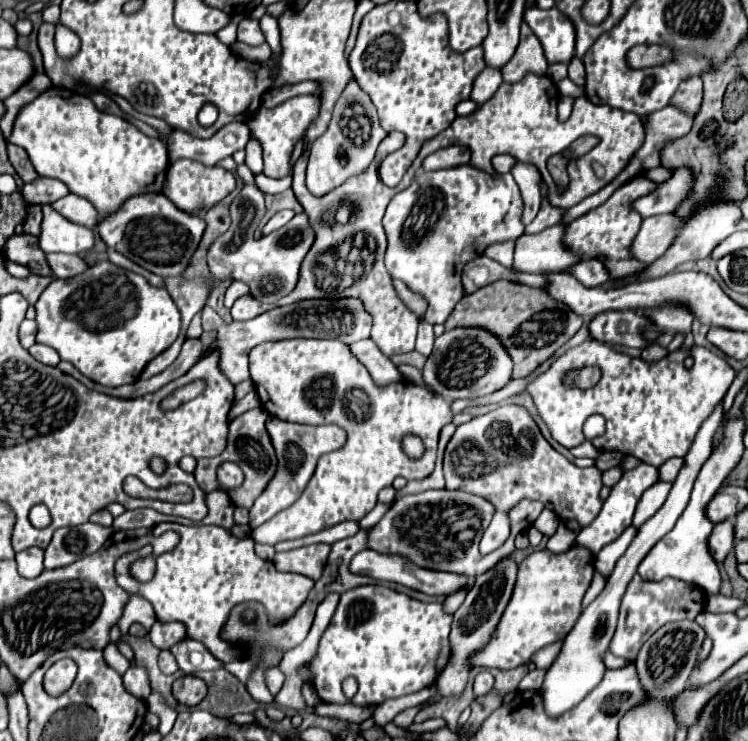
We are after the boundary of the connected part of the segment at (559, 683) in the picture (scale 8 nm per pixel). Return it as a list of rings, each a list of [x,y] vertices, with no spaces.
[[[722,403],[716,405],[716,409],[712,411],[712,415],[702,423],[700,431],[696,433],[696,439],[692,443],[692,449],[688,451],[688,455],[684,457],[686,463],[684,467],[680,469],[676,481],[674,481],[674,487],[666,499],[666,503],[638,529],[638,535],[634,537],[634,541],[630,543],[630,547],[626,549],[626,553],[618,559],[604,591],[588,605],[588,609],[580,615],[580,619],[576,621],[576,625],[572,627],[572,631],[568,633],[568,637],[564,639],[564,647],[560,651],[560,655],[556,657],[556,661],[552,663],[552,667],[548,669],[546,673],[546,679],[544,679],[544,685],[540,689],[542,697],[544,697],[544,707],[546,707],[546,713],[550,717],[560,717],[562,713],[566,713],[568,709],[576,707],[598,683],[600,683],[600,677],[604,675],[606,667],[602,663],[602,655],[604,651],[608,649],[612,637],[614,637],[614,631],[616,631],[616,621],[618,621],[618,609],[620,609],[620,599],[624,595],[624,589],[628,585],[628,581],[632,579],[632,575],[636,573],[640,561],[646,557],[646,553],[676,525],[678,517],[682,515],[682,511],[686,509],[688,501],[690,501],[690,493],[692,493],[692,485],[696,481],[696,475],[700,473],[704,461],[710,457],[712,453],[712,443],[714,443],[714,435],[716,431],[720,429],[722,425],[722,419],[724,419],[724,407]]]

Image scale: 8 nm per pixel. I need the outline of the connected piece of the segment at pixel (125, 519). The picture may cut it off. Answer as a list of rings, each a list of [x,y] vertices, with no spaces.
[[[136,509],[136,511],[124,511],[120,517],[114,519],[114,529],[138,529],[138,527],[154,527],[162,522],[175,522],[183,525],[193,525],[193,522],[178,516],[162,515],[154,509]]]

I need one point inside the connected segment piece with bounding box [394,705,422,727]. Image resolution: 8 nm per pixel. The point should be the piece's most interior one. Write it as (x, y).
(405, 718)

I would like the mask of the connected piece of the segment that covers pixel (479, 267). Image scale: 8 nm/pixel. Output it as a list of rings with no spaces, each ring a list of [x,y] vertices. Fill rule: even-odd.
[[[484,255],[472,259],[462,271],[462,285],[464,285],[466,295],[470,295],[470,293],[478,291],[480,287],[494,283],[498,279],[504,279],[510,283],[520,283],[520,285],[530,285],[530,287],[542,287],[544,285],[542,275],[528,275],[528,273],[516,271],[516,269],[514,271],[506,269],[504,265],[492,261]]]

